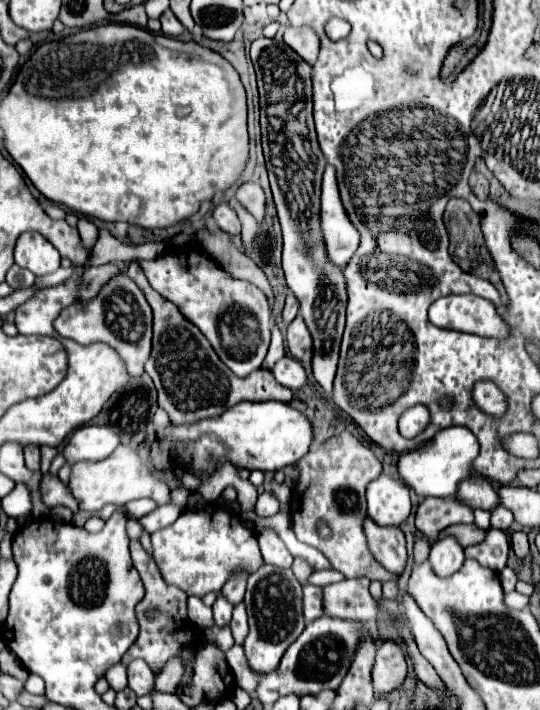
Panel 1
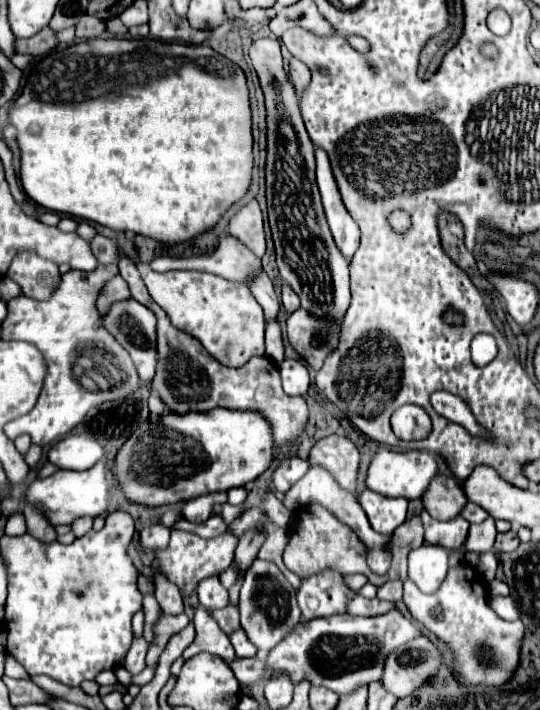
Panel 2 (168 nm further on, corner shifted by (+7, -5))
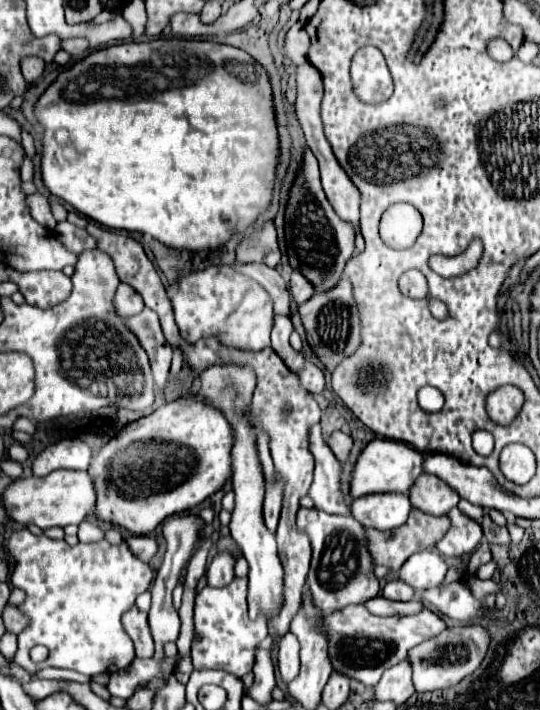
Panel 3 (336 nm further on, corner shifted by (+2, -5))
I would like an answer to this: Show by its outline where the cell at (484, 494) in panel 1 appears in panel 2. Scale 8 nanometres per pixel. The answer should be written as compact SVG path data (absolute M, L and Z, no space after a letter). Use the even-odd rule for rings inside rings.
M439 459L439 475L433 479L421 501L423 507L429 511L429 515L441 521L449 521L461 515L461 509L467 505L467 497L461 483L457 483L453 473L441 459Z

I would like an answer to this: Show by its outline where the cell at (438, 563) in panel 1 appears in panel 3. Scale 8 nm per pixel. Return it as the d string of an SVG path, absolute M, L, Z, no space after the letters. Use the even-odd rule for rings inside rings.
M432 549L414 553L400 567L400 581L408 583L416 591L438 587L448 571L448 563Z

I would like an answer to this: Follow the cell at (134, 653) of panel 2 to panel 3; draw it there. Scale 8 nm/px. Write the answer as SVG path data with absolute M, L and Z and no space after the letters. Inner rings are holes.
M134 605L134 609L130 609L130 613L126 613L126 617L122 617L122 625L134 641L136 655L138 657L152 657L154 655L154 639L152 639L150 627L148 627L148 613L140 611Z

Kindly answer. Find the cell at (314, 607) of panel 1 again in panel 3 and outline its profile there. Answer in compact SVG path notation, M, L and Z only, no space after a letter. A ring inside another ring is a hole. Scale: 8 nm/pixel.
M300 509L298 527L306 531L312 541L312 565L306 583L320 611L332 613L352 603L366 603L378 595L380 584L374 575L374 561L366 545L366 533L352 515L330 515L318 509Z

